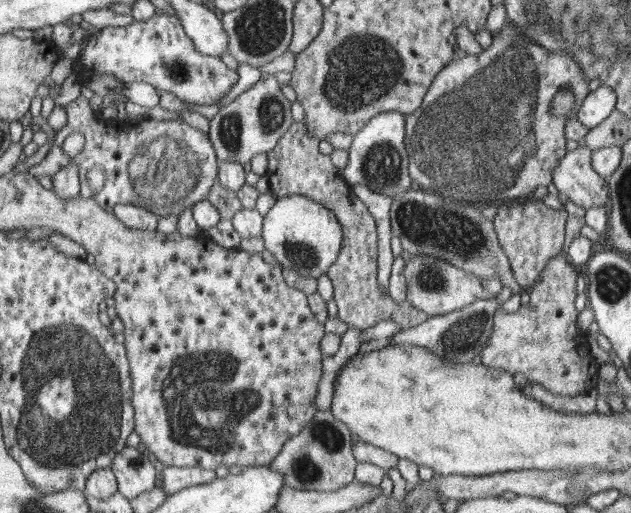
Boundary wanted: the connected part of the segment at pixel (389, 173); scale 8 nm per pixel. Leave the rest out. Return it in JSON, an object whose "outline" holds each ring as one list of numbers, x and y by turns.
{"outline":[[392,111,376,115,353,136,348,163,344,169,340,169,343,180,352,187,366,186,371,192,386,197,403,194,413,184,413,179,408,176,410,154,406,154,406,147,404,114]]}

